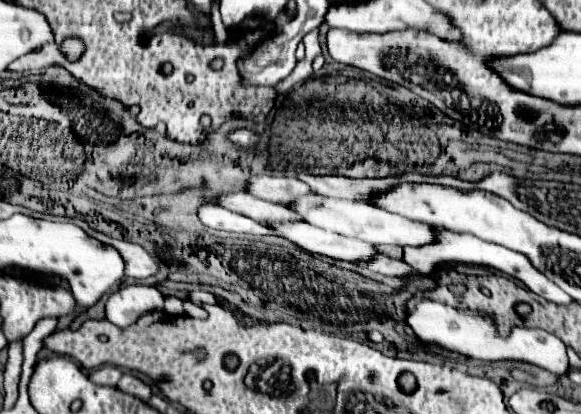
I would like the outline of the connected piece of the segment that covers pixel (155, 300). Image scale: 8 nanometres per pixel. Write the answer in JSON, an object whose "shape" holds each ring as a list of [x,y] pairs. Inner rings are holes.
{"shape":[[[129,285],[115,291],[105,303],[105,317],[117,327],[133,325],[141,315],[163,309],[165,295],[157,287]]]}

